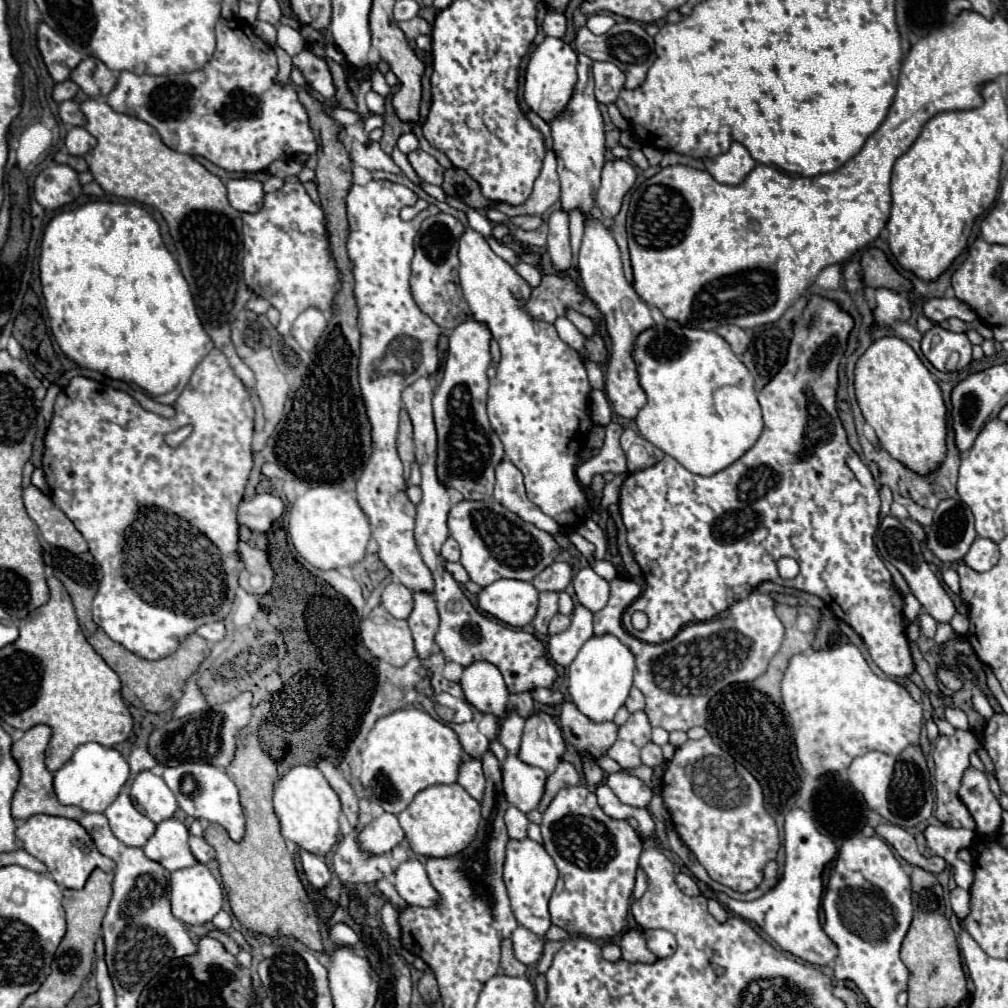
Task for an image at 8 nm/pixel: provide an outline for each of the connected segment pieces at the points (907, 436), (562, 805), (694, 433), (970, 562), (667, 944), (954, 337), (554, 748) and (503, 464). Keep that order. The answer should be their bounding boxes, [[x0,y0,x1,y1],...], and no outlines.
[[854,339,946,475],[542,787,642,941],[632,321,762,475],[964,537,998,573],[646,929,676,959],[922,325,972,371],[520,711,566,773],[494,459,560,535]]

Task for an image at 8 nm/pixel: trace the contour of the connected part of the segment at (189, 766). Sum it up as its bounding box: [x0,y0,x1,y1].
[164,763,244,841]

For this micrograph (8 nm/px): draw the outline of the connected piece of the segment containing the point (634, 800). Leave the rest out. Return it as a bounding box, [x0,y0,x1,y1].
[604,773,652,807]

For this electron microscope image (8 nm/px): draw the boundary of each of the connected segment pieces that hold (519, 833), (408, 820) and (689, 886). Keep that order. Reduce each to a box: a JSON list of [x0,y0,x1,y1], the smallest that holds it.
[[504,807,530,839],[398,783,480,857],[676,873,700,895]]

